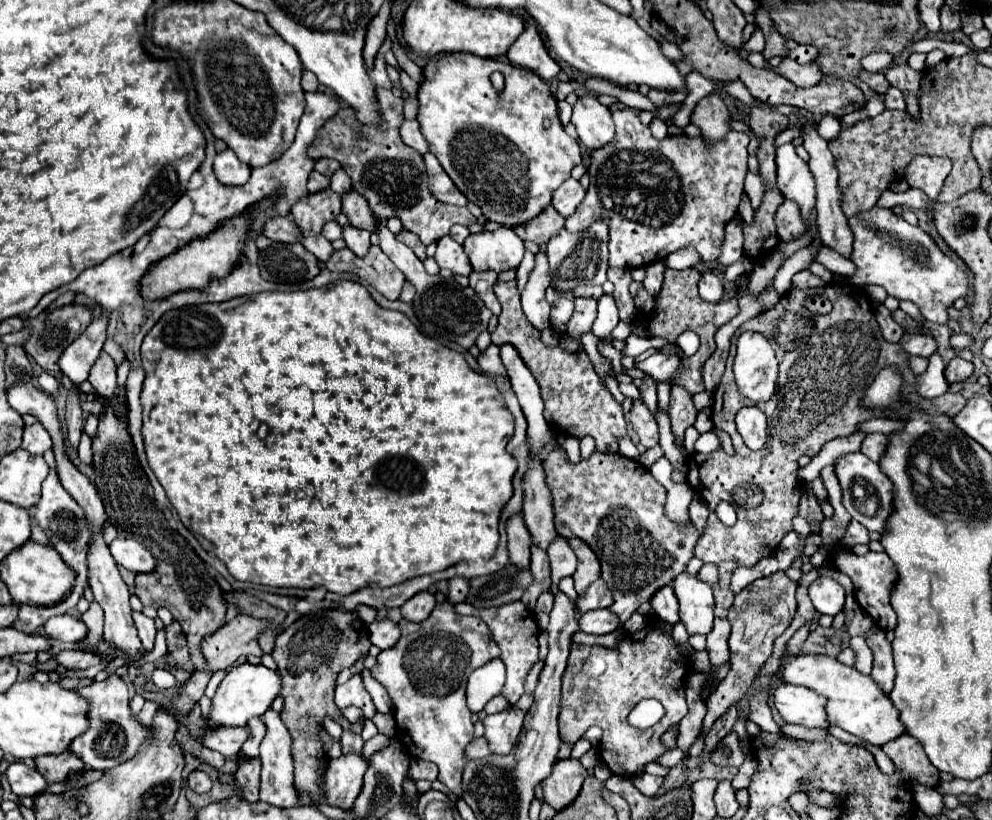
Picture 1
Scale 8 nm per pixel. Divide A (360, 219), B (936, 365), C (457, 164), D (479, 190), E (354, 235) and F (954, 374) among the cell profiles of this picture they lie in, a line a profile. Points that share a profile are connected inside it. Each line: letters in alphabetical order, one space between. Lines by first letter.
A
B
C D
E
F

